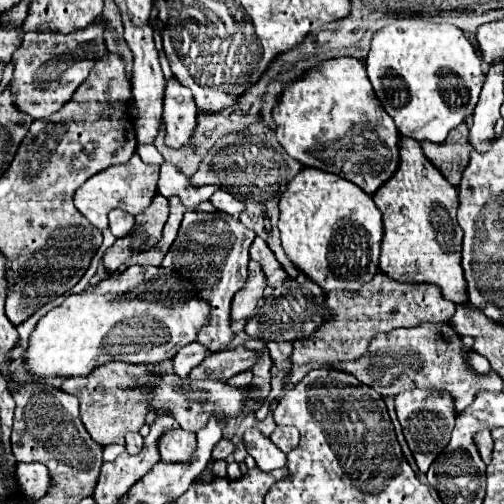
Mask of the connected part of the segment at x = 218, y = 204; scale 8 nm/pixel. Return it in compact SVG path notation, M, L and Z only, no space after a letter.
M217 190L215 196L211 196L209 202L211 202L217 210L221 210L221 212L225 212L225 214L231 214L231 216L237 216L237 214L241 214L241 212L245 210L243 202L237 200L235 196L231 196L231 194L225 192L225 190Z

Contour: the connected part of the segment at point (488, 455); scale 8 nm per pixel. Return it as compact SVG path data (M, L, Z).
M483 429L477 432L474 436L477 449L480 453L481 458L486 465L489 465L492 460L493 451L493 439L488 429Z

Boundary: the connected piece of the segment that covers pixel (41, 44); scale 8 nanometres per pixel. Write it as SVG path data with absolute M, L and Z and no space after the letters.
M97 20L91 28L83 32L71 32L71 36L51 36L45 32L27 32L13 52L11 62L15 66L11 80L13 104L17 110L29 114L33 120L47 118L57 112L63 104L67 104L79 84L89 76L95 60L105 56L107 48L103 42L105 22Z

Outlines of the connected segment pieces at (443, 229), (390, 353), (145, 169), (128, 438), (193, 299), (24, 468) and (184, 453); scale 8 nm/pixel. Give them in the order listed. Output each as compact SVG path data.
M401 136L399 146L399 172L395 172L395 176L373 196L377 208L383 212L385 224L379 258L381 270L397 282L435 284L441 288L445 300L469 306L467 282L461 268L463 230L457 222L457 188L447 184L443 174L439 174L439 170L423 156L423 150L415 140Z
M419 324L415 328L397 328L389 334L377 334L369 342L367 356L363 354L353 362L331 364L331 368L353 374L361 384L371 386L381 398L395 398L401 392L413 388L427 388L439 394L449 394L455 404L455 414L473 402L479 388L501 390L503 384L495 372L477 376L469 370L465 362L465 346L455 330L447 324Z
M135 152L135 156L131 156L129 162L125 164L117 164L117 166L109 166L101 172L97 172L95 176L91 176L73 196L73 202L77 206L77 210L99 230L107 228L107 214L113 208L121 208L125 212L133 212L135 216L139 212L143 212L143 208L147 208L153 200L153 196L157 194L157 178L159 178L159 166L153 164L143 164L139 154Z
M127 432L125 434L125 448L129 454L137 454L143 446L143 438L139 432Z
M133 264L119 276L137 276L137 290L115 294L109 288L99 290L99 286L89 288L81 294L71 294L65 298L65 302L51 312L47 312L37 328L31 334L29 348L25 350L25 364L37 378L53 378L53 376L87 376L91 374L99 364L107 364L111 360L131 362L131 364L155 364L161 360L171 360L179 348L191 344L197 340L197 332L201 326L209 322L209 302L203 302L189 280L189 298L177 298L173 294L171 284L165 280L181 280L181 274L163 268L163 266L141 266Z
M19 462L15 466L15 480L17 480L17 494L19 500L39 500L45 496L47 486L51 486L51 476L47 476L47 468L41 462Z
M165 430L159 438L159 454L165 462L189 462L191 452L195 452L195 432L187 430Z

